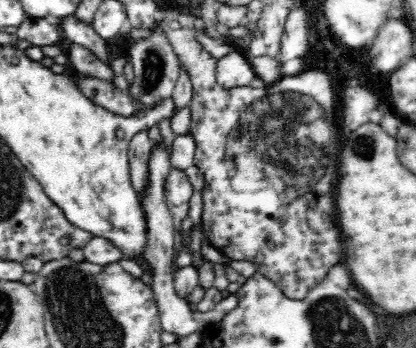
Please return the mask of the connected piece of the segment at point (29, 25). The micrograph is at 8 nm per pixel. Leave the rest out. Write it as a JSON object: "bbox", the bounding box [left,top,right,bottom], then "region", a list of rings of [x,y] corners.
{"bbox":[16,17,62,47],"region":[[[43,17],[27,18],[17,27],[16,35],[21,40],[31,42],[35,47],[57,44],[62,38],[62,33],[53,20]]]}

